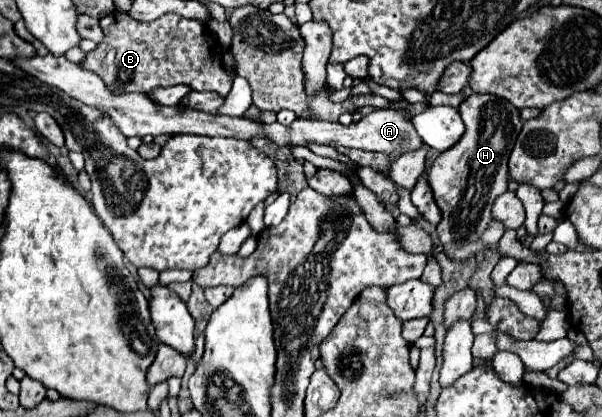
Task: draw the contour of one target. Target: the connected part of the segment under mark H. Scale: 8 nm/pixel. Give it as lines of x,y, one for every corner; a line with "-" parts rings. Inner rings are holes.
472,93
458,107
466,133
448,151
440,153
428,169
428,181
434,191
434,199
440,207
442,221
436,231
442,243
442,251
452,261
468,261
486,247
480,245
480,235
492,221
492,203
508,189
508,155
520,133
520,111
506,99
490,93
-
466,173
466,187
464,187

